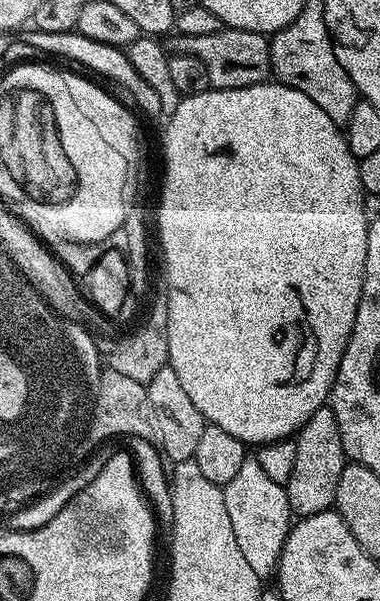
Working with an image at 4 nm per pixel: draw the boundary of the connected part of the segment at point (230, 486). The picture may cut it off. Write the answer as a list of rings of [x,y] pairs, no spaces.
[[[247,457],[235,477],[225,483],[223,501],[227,501],[227,517],[231,517],[235,541],[239,541],[239,550],[243,552],[243,557],[247,557],[247,565],[255,569],[261,580],[268,580],[268,575],[270,578],[276,572],[291,526],[291,512],[284,486],[267,477],[256,457]]]

